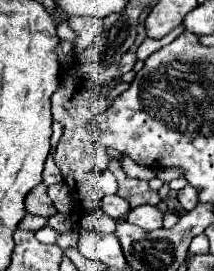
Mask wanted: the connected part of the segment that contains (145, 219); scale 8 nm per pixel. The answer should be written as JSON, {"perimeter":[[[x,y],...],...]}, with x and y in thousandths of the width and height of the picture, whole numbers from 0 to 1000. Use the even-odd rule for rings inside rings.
{"perimeter":[[[650,756],[603,779],[593,815],[621,830],[650,830],[678,852],[724,852],[762,838],[762,786],[734,756]]]}

